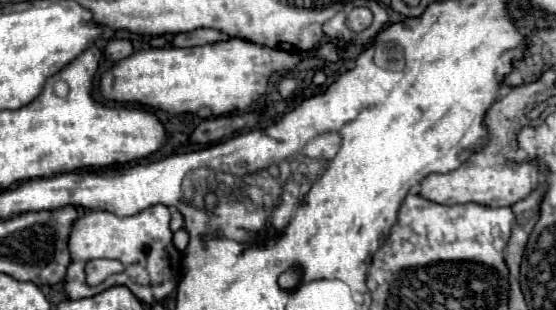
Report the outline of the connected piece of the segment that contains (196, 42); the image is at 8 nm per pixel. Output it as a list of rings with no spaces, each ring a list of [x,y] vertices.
[[[193,30],[187,34],[177,34],[173,38],[175,46],[203,46],[203,44],[213,44],[213,42],[221,42],[221,40],[229,40],[231,36],[227,36],[225,32],[217,32],[217,30]]]

